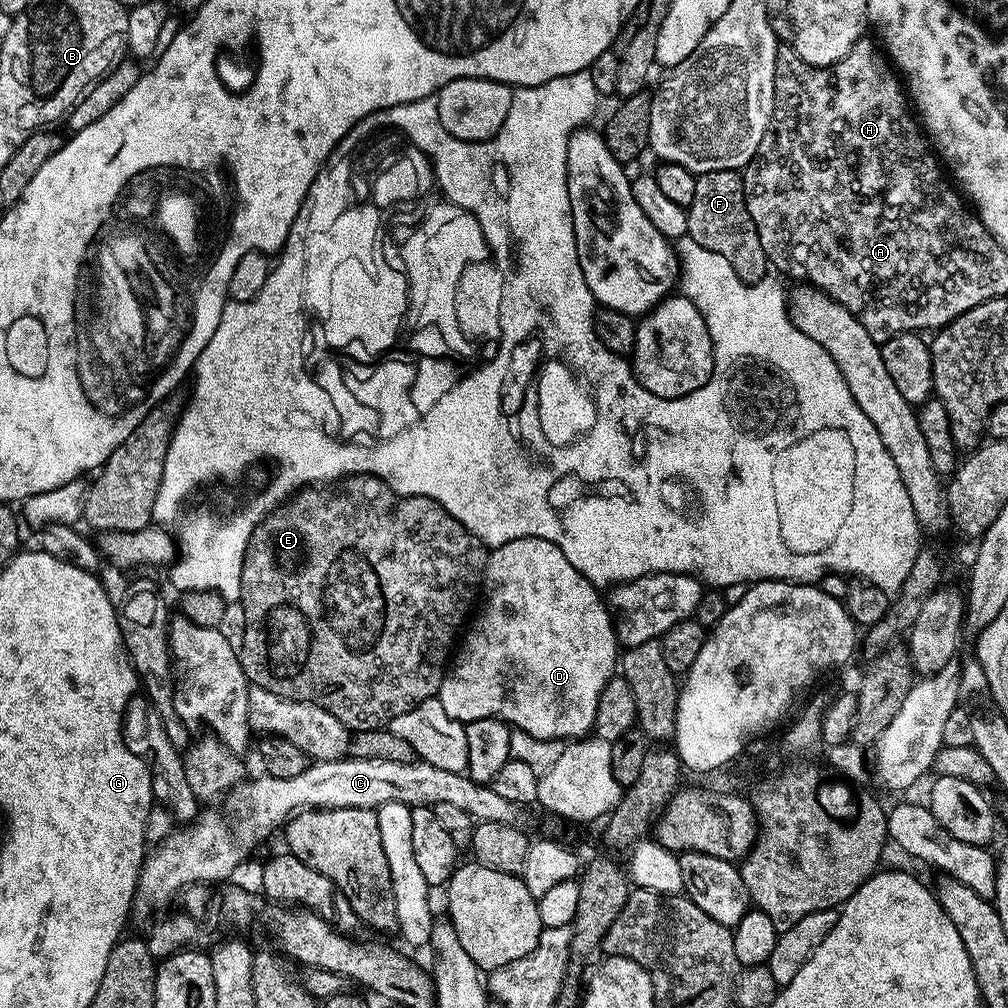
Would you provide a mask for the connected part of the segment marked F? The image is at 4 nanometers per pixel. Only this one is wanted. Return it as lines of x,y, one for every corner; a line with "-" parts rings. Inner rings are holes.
718,170
699,173
694,186
694,202
690,202
686,211
687,239
698,242
698,246
706,246
706,250
714,250
714,254
722,254
722,258
726,258
726,262
734,266
734,274
738,274
742,282
758,284
769,275
768,255
766,250
762,250
756,223
746,206
743,178
739,171

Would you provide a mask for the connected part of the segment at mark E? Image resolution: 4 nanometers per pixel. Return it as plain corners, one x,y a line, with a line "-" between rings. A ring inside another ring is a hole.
363,474
345,476
343,480
333,480
319,486
302,488
296,495
288,497
284,503
277,504
275,510
269,512
266,518
262,518
262,522
258,522
246,546
238,601
239,607
244,607
244,637
241,638
240,644
238,640
238,655
242,670
255,687
265,688
291,700
305,700
322,706
322,710
334,714
334,718
338,718
338,722
342,722
353,733
385,727
391,720
398,718
398,714
406,714
423,700
431,700
439,693
444,673
449,667
450,657
454,652
454,645
465,627
464,619
467,618
472,603
475,600
477,603
478,593
484,582
484,571
488,565
488,554
489,549
483,542
474,534
470,534
470,530
466,530
466,526
462,526
462,522
455,520
441,504
426,496
400,496
385,480
379,480
377,476
-
342,558
356,558
366,566
366,570
372,576
376,576
376,588
378,588
378,600
380,600
378,608
370,604
370,608
366,606
368,612
364,614
364,608
360,608
360,604
356,606
354,598
352,598
352,606
350,606
350,600
338,600
338,598
328,602
320,600
318,594
324,590
328,592
326,584
334,586
336,580
340,580
332,574
332,570
336,570

